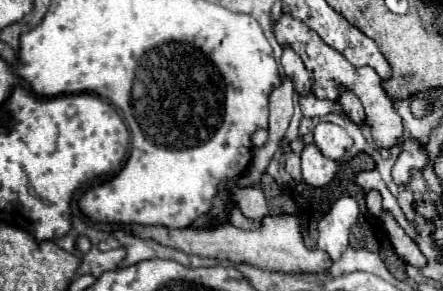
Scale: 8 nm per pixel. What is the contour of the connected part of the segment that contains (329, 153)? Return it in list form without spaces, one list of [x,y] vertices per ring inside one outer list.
[[[334,123],[316,125],[314,143],[324,157],[334,161],[338,161],[352,147],[350,135],[340,125],[334,125]]]

